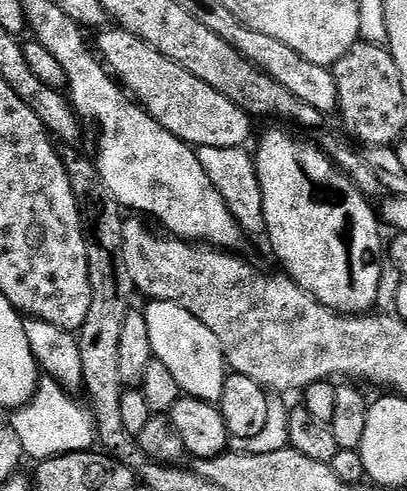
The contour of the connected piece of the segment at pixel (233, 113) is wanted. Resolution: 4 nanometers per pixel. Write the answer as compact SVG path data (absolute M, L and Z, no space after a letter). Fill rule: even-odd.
M109 26L105 30L95 43L96 55L103 61L106 69L128 89L132 99L159 126L194 149L207 146L239 148L248 145L251 116L241 105L219 90L207 86L207 82L195 78L187 70L171 62L171 58L159 54L124 28Z

